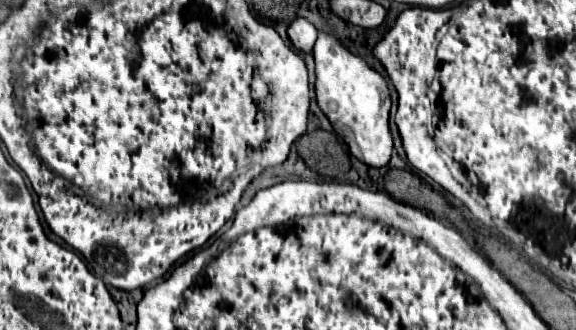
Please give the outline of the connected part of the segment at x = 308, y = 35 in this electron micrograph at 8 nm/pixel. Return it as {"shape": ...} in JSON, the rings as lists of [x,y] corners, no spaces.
{"shape":[[[301,16],[295,18],[287,26],[287,34],[289,34],[289,38],[291,38],[295,48],[305,50],[305,52],[313,50],[313,44],[315,44],[315,38],[317,38],[317,30],[307,18],[301,18]]]}

